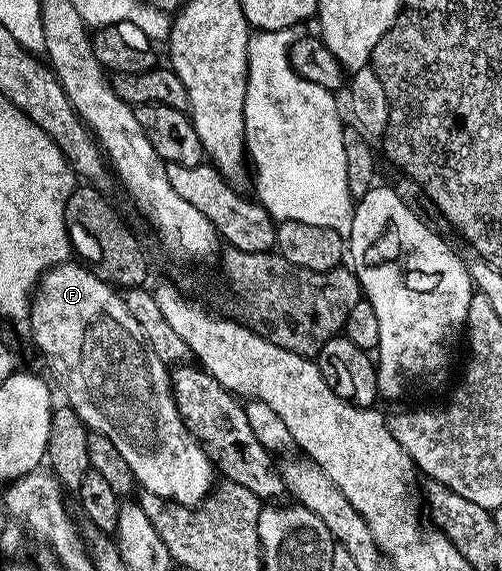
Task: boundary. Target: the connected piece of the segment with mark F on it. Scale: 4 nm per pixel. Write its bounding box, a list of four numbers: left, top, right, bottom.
[31,261,217,507]

